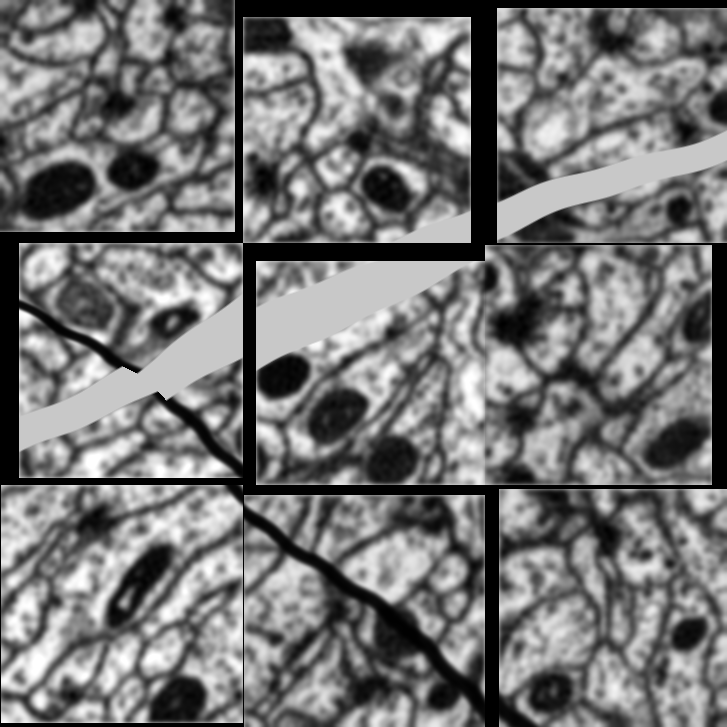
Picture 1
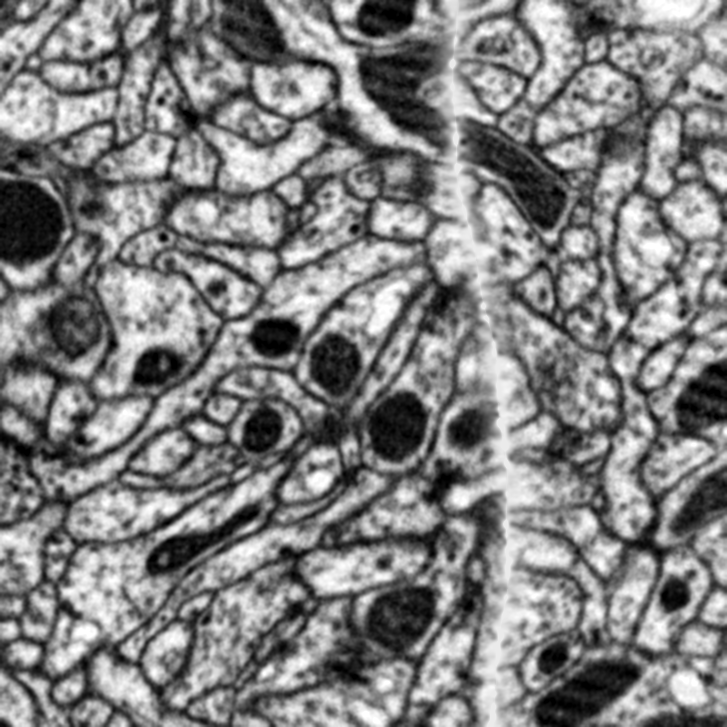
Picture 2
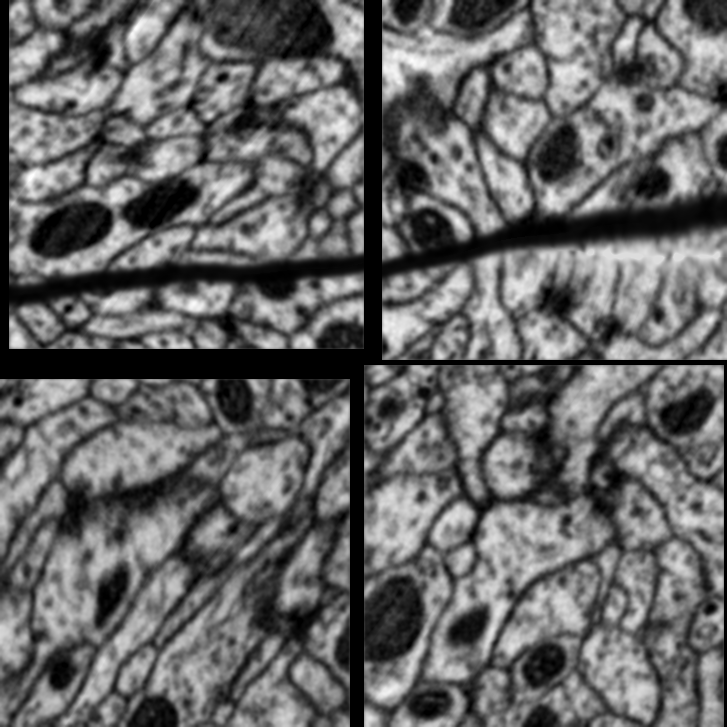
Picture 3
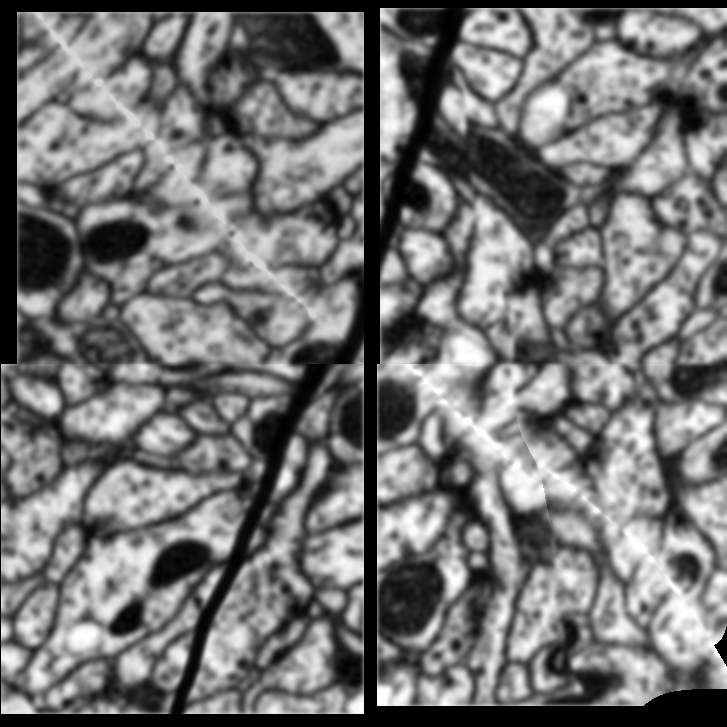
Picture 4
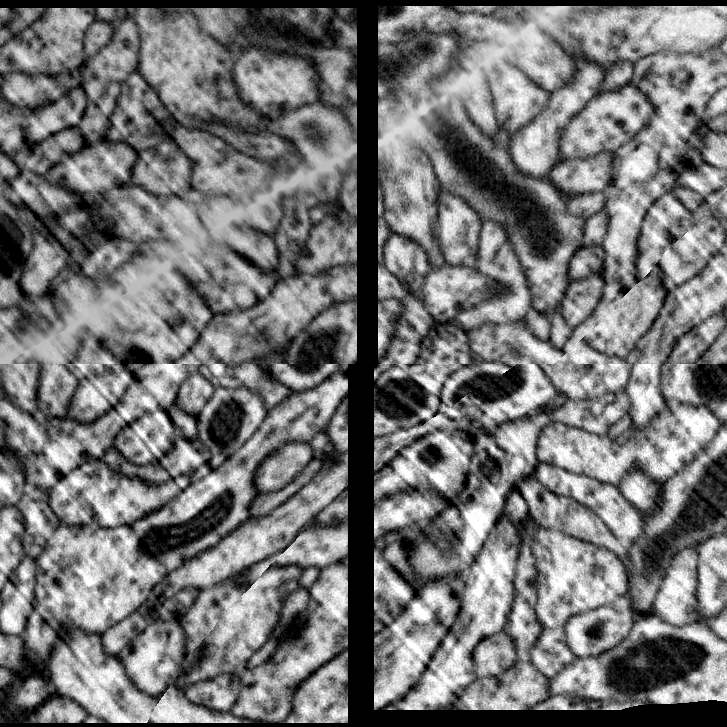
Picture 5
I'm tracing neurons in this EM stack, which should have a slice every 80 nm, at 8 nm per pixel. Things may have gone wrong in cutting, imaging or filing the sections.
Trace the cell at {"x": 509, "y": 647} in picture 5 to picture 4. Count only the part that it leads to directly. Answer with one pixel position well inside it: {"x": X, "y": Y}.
{"x": 446, "y": 699}

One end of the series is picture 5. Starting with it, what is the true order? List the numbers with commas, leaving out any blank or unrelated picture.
5, 2, 4, 1, 3

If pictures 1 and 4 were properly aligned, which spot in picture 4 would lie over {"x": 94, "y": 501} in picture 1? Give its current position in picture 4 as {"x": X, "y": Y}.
{"x": 101, "y": 510}

